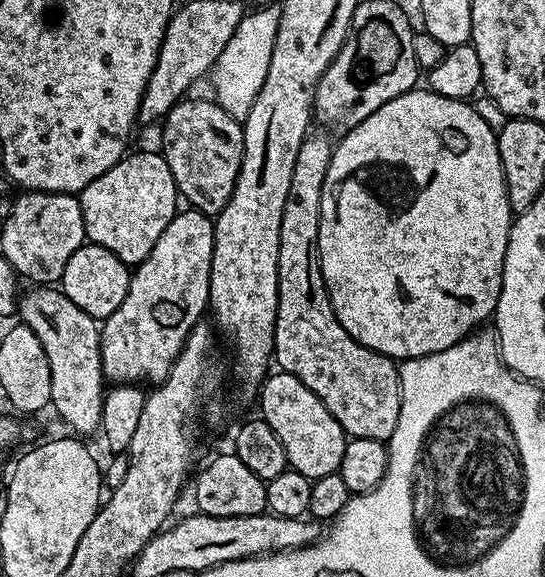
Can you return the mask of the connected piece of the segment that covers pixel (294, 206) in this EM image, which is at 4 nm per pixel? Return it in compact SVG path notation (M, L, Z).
M308 133L301 149L297 149L297 161L293 165L293 177L289 181L289 197L285 197L285 209L281 213L281 237L277 273L279 274L279 300L275 318L274 362L278 370L296 375L337 417L337 425L352 439L369 437L369 441L386 443L397 429L397 417L401 417L401 381L396 360L361 345L337 321L337 313L331 304L327 286L319 264L319 230L321 229L321 193L325 177L329 173L329 161L333 150L332 140L323 135Z

